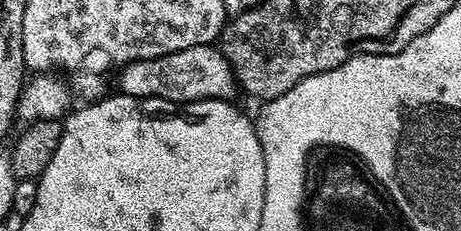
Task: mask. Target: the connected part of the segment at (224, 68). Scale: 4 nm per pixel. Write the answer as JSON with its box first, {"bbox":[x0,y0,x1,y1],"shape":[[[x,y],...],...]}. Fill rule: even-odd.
{"bbox":[116,45,239,104],"shape":[[[212,45],[183,48],[179,52],[171,52],[167,56],[135,60],[120,67],[116,78],[116,89],[122,94],[136,98],[162,98],[174,104],[194,102],[199,98],[229,100],[234,97],[232,94],[238,93],[239,90],[232,68],[221,55],[220,49],[214,48]]]}

